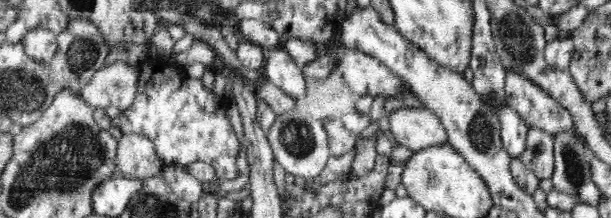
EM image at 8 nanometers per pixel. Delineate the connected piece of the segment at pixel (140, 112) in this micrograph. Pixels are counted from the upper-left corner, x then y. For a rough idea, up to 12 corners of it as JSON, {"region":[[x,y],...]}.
{"region":[[171,56],[137,67],[137,105],[111,126],[164,164],[238,178],[240,143],[201,79]]}

